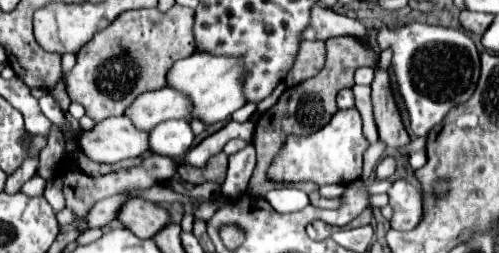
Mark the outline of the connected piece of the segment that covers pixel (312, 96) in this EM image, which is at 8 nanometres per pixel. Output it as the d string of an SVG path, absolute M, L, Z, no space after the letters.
M354 36L330 38L330 40L326 40L326 50L328 50L326 66L318 76L314 76L314 78L310 78L298 86L286 88L286 92L280 96L278 104L272 110L266 110L264 114L260 114L260 118L256 122L254 138L252 138L252 142L256 146L256 154L258 154L258 162L256 162L254 174L252 174L250 184L248 184L248 192L252 196L266 196L266 192L282 188L282 184L266 180L266 168L270 166L270 162L278 154L278 150L282 148L286 136L288 134L312 134L312 132L320 130L322 126L326 126L338 110L336 108L338 90L352 88L354 86L354 72L360 66L374 68L378 58L380 58L380 54L376 50L370 50L362 40L358 40Z

